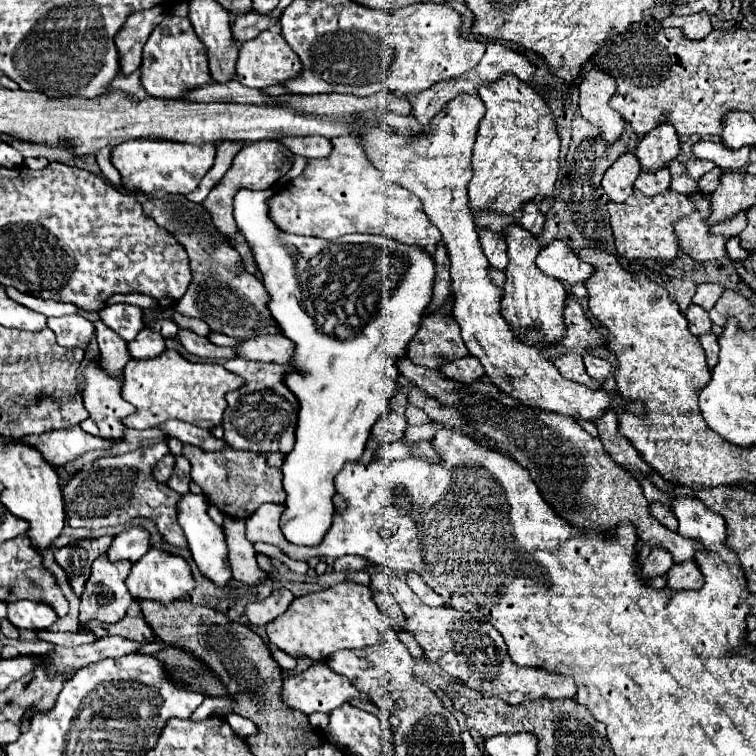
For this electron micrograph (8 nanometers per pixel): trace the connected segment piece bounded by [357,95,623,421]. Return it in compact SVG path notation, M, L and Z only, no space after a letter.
M461 95L449 101L427 127L419 125L413 113L399 115L373 111L369 117L379 119L379 125L365 125L357 129L357 135L361 137L361 145L375 167L389 175L397 185L415 193L423 201L429 221L441 231L443 245L447 247L451 259L455 293L453 317L461 327L461 337L469 349L469 355L481 361L491 383L501 389L501 393L523 403L537 405L543 411L593 421L609 405L617 407L617 403L621 405L623 401L617 401L617 397L609 391L591 391L581 383L565 379L537 347L515 337L509 323L501 315L503 291L489 277L489 263L483 255L479 235L473 225L473 215L467 205L467 185L473 177L471 151L483 113L485 107L479 95Z

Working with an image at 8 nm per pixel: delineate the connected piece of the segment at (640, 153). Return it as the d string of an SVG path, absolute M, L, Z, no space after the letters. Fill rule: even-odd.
M659 125L637 145L637 159L643 171L655 171L667 167L679 155L679 137L671 125Z

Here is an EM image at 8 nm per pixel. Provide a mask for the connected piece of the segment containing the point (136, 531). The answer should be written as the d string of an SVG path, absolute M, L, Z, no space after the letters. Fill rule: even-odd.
M129 527L113 539L107 551L107 559L113 563L123 559L137 563L147 551L149 551L149 533L141 527Z

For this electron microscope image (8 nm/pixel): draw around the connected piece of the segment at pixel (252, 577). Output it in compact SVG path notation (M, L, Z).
M225 519L223 523L225 541L229 549L229 563L233 571L233 579L237 583L243 583L247 587L259 585L269 575L259 569L255 559L255 549L245 537L245 523L235 519Z

